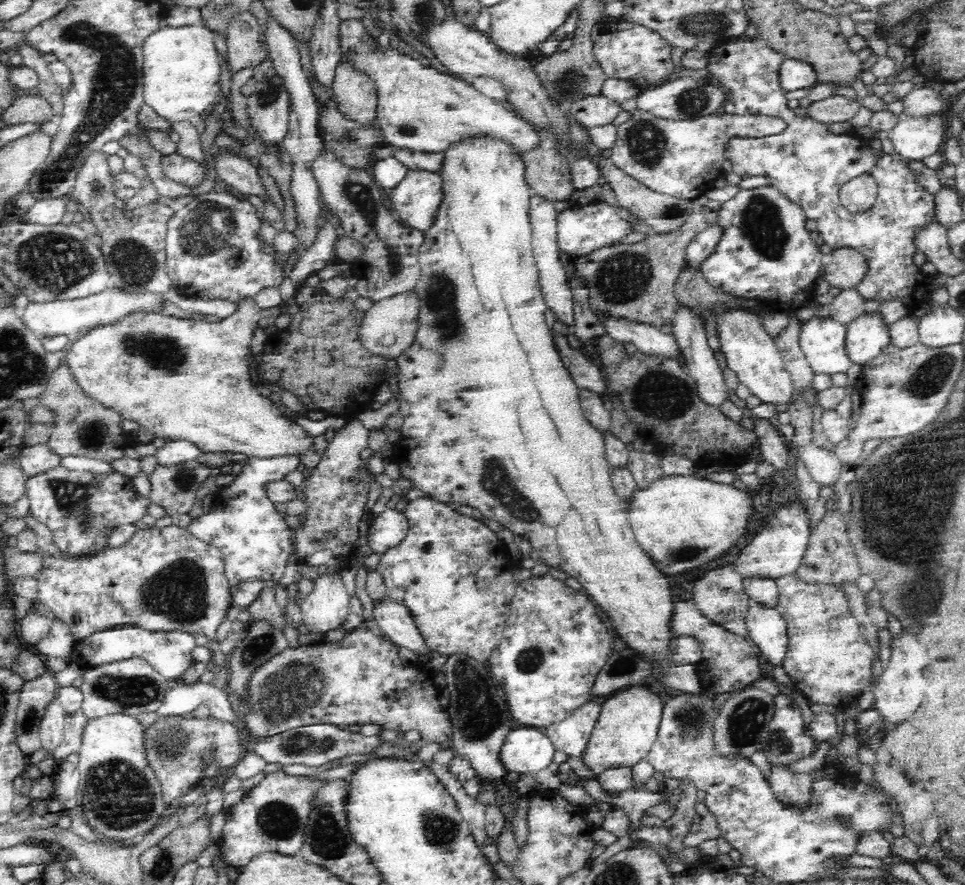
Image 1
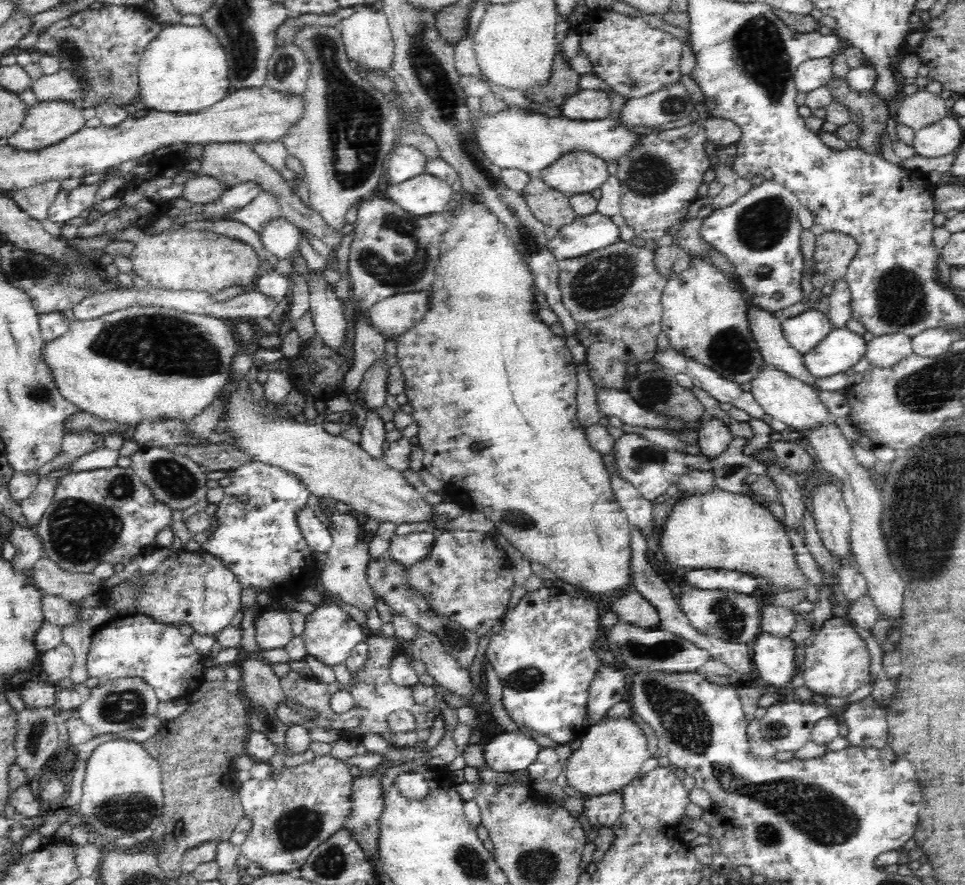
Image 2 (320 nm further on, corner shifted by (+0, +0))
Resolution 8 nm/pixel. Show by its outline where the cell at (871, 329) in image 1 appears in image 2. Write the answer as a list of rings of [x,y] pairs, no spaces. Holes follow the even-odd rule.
[[[847,327],[832,332],[812,350],[805,354],[804,363],[816,378],[851,373],[858,360],[866,354],[866,338]]]

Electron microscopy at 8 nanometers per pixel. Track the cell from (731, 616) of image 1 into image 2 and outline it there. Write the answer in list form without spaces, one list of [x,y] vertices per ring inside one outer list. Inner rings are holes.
[[[688,588],[678,600],[682,611],[699,632],[741,643],[754,640],[762,632],[758,600],[754,596],[730,591]]]

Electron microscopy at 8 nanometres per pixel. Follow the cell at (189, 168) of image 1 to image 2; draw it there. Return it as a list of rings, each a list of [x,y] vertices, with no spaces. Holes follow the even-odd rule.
[[[192,174],[182,184],[182,197],[196,204],[206,204],[217,201],[226,188],[222,182],[206,174]]]

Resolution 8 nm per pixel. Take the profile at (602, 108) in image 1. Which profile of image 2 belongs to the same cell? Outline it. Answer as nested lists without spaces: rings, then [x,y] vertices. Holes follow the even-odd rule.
[[[580,89],[559,107],[562,117],[569,120],[600,120],[611,117],[611,101],[601,89]]]

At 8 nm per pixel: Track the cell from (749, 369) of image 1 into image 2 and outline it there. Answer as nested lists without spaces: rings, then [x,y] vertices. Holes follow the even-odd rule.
[[[763,364],[758,372],[749,380],[752,384],[750,393],[756,399],[756,402],[762,407],[762,410],[771,416],[774,420],[781,420],[786,423],[790,430],[806,430],[814,425],[830,418],[829,410],[820,400],[819,394],[806,387],[806,384],[800,382],[793,376],[788,376],[786,372],[778,370],[773,364]]]

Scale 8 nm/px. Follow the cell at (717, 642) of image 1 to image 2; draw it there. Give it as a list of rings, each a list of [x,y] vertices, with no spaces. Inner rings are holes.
[[[630,592],[612,599],[609,611],[616,613],[620,621],[641,628],[657,629],[661,624],[658,610],[638,592]]]

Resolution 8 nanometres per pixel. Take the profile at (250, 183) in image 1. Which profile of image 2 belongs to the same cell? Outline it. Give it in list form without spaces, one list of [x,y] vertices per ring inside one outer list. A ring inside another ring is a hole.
[[[272,217],[261,228],[261,241],[267,251],[278,260],[292,259],[299,251],[300,229],[284,217]]]

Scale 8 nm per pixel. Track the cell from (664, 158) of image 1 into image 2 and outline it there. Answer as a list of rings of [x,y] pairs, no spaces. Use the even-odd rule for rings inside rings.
[[[711,116],[684,126],[678,123],[664,127],[661,132],[638,134],[634,148],[615,161],[618,164],[615,176],[619,179],[622,192],[620,214],[625,218],[626,224],[633,228],[635,236],[650,242],[664,236],[666,228],[681,219],[694,204],[698,188],[704,183],[704,174],[711,168],[709,156],[706,154],[706,144],[725,149],[732,144],[736,145],[738,140],[741,140],[741,134],[741,128],[735,123]]]

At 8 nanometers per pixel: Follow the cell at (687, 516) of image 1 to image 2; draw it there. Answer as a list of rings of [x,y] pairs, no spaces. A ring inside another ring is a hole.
[[[715,486],[708,492],[682,497],[661,529],[658,546],[672,564],[687,570],[723,568],[754,573],[777,590],[784,586],[807,589],[809,581],[796,563],[784,524],[774,519],[768,506],[760,504],[753,494],[726,492]]]

